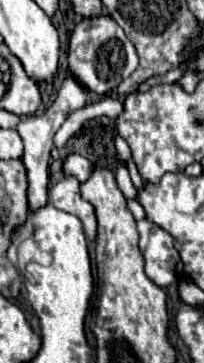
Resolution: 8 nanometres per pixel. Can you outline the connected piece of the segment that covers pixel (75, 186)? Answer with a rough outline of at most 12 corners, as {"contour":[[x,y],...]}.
{"contour":[[62,178],[48,202],[80,218],[88,240],[96,240],[96,216],[80,196],[80,182]]}

